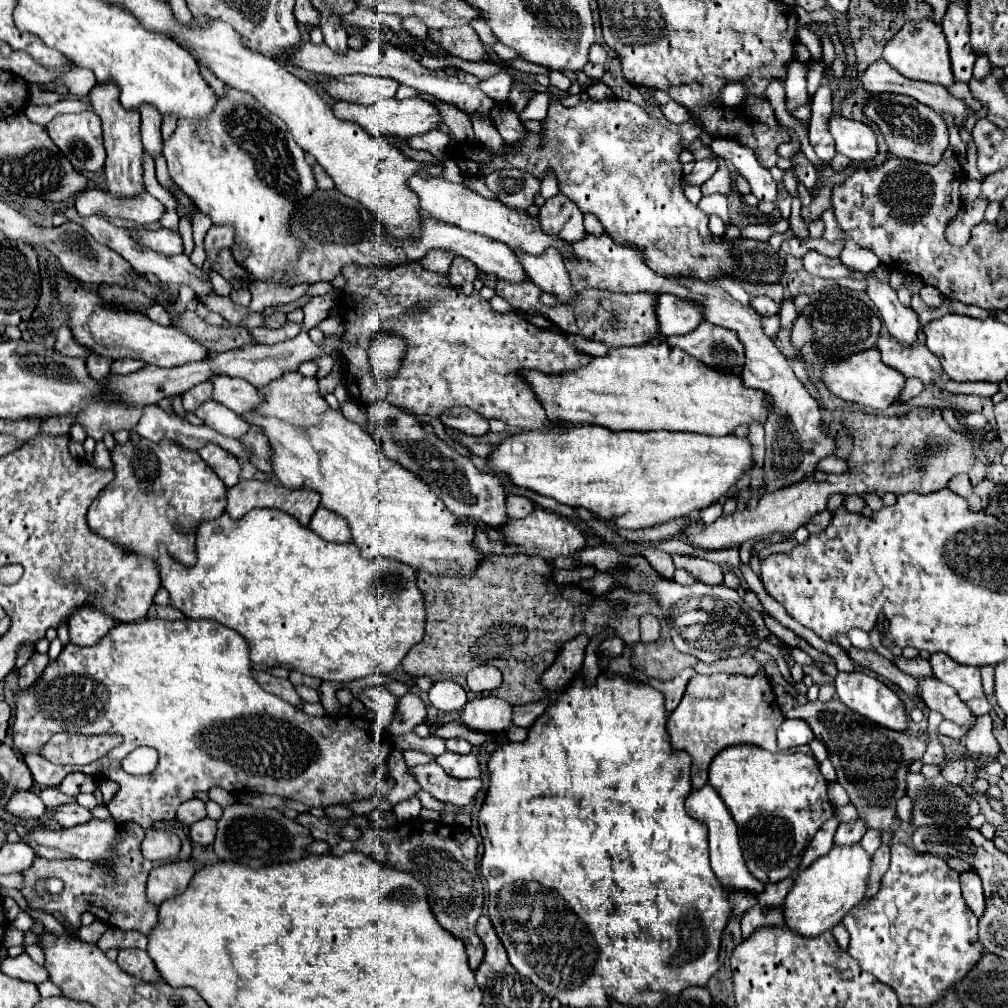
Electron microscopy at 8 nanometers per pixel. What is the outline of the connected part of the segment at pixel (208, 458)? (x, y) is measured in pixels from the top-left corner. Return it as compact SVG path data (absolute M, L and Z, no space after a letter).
M207 444L207 448L199 450L199 456L223 480L223 484L227 488L231 488L231 486L235 486L239 482L241 462L235 460L235 456L231 456L229 452L223 452L217 444Z

